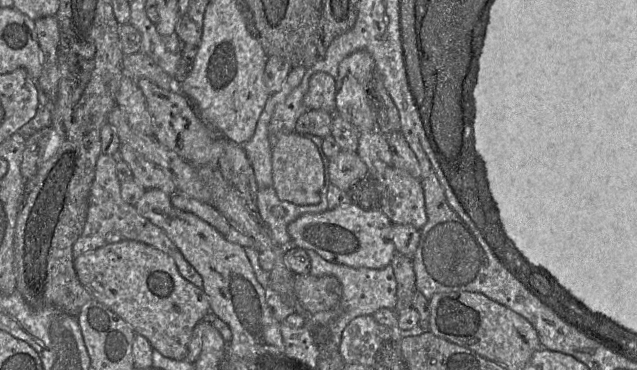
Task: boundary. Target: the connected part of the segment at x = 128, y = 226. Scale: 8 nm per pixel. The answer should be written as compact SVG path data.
M103 153L97 159L95 177L90 189L87 219L82 234L73 245L74 258L111 243L123 240L139 241L169 255L174 260L180 275L196 287L202 288L202 277L187 262L167 234L160 227L142 217L135 206L126 203L122 199L120 193L121 182L116 174L116 164L117 161L114 156Z

